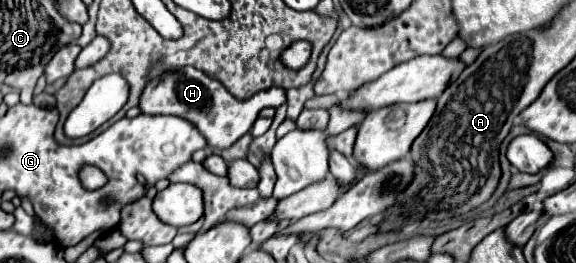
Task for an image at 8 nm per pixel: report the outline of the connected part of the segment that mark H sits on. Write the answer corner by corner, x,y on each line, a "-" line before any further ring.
182,67
182,69
172,71
172,75
166,73
162,79
150,79
140,95
138,107
142,113
148,113
148,115
156,115
156,113
164,115
166,113
166,115
184,117
200,129
200,133
206,137
210,147
226,149
236,139
240,139
242,135
246,135
252,129
252,123
258,119
260,109
278,107
284,101
286,101
286,93
284,93
284,89
278,89
278,87
260,91
252,99
238,101
224,89
224,85
220,81
210,79
208,75
204,75
202,71
198,71
194,67

